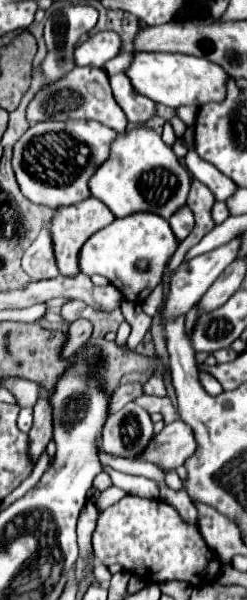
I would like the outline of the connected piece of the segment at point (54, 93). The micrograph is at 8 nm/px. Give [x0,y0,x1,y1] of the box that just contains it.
[27,68,127,134]

